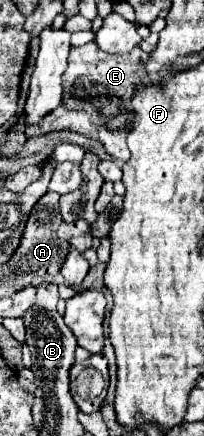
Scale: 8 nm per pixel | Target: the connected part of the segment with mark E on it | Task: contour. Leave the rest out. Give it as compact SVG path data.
M96 43L72 47L68 57L68 69L64 73L64 101L56 111L46 115L42 123L28 127L26 137L72 129L76 133L84 133L102 141L114 159L126 161L130 157L126 147L126 135L134 121L134 109L130 105L130 99L136 83L140 83L144 75L146 61L148 53L144 53L140 47L134 47L130 53L124 55L104 53Z

